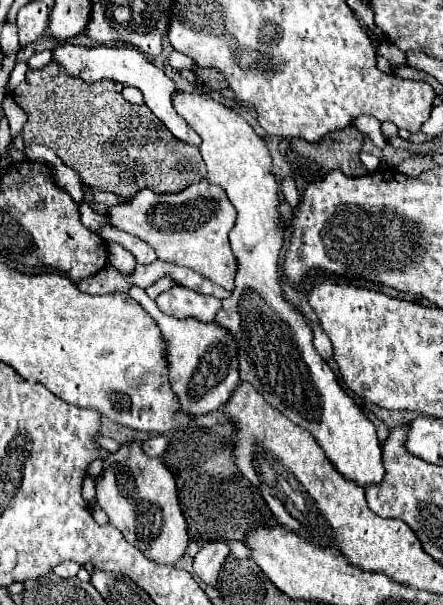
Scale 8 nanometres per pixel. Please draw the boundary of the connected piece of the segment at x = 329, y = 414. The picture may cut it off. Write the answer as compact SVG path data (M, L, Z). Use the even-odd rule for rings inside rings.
M176 91L172 95L174 109L180 113L180 117L202 137L200 153L208 169L210 183L220 185L230 203L238 211L238 219L234 229L230 231L230 243L232 251L236 255L236 287L228 299L222 299L222 309L218 311L218 325L230 329L238 341L240 347L240 381L248 381L258 393L266 397L270 405L274 405L280 413L284 413L290 421L310 431L318 445L324 449L326 457L334 463L334 467L346 475L348 479L356 481L358 485L366 487L370 483L378 483L384 477L382 457L380 457L380 443L376 437L374 423L364 415L360 405L348 395L348 391L338 383L338 377L328 367L328 363L320 357L320 353L314 347L314 333L306 317L294 309L286 299L280 285L280 263L278 255L284 245L284 223L280 213L280 181L274 175L274 165L270 151L264 143L264 139L246 123L242 115L236 111L224 107L222 103L210 99L204 93L186 93Z

